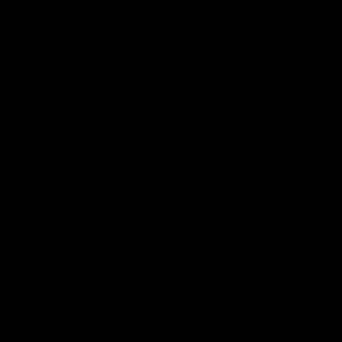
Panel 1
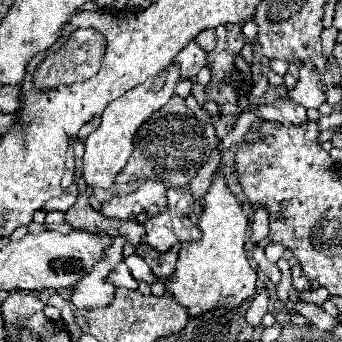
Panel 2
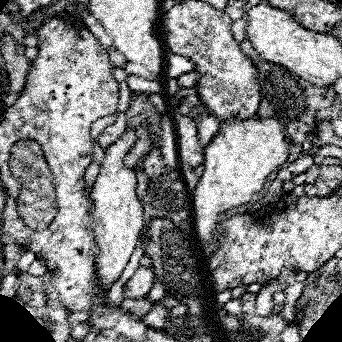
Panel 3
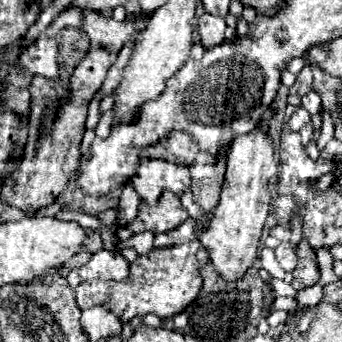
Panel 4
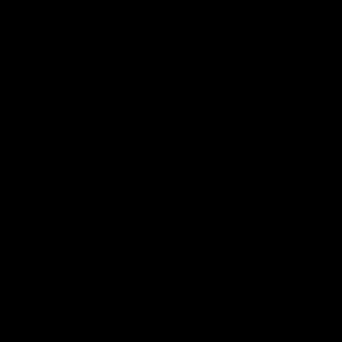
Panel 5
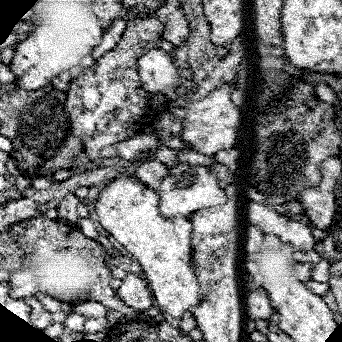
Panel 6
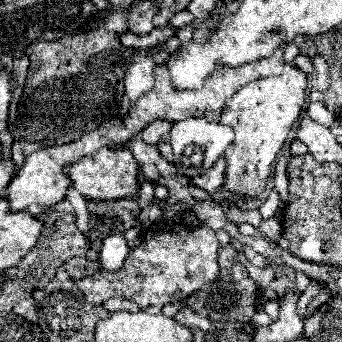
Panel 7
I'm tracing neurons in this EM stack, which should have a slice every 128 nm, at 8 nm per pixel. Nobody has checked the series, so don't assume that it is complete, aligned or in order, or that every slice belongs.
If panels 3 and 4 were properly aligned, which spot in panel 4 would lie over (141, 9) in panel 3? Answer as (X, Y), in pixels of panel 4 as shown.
(33, 264)

